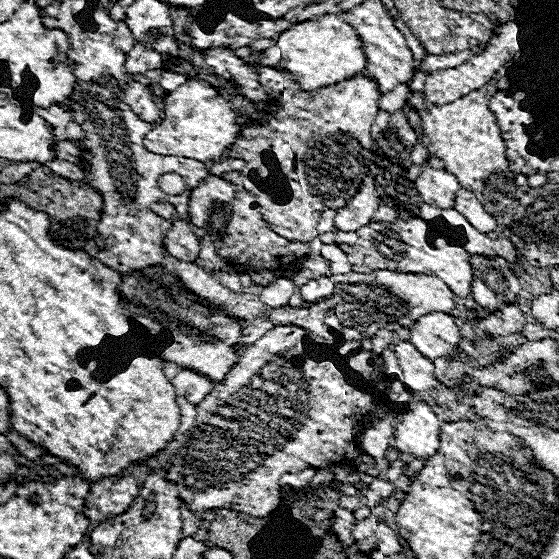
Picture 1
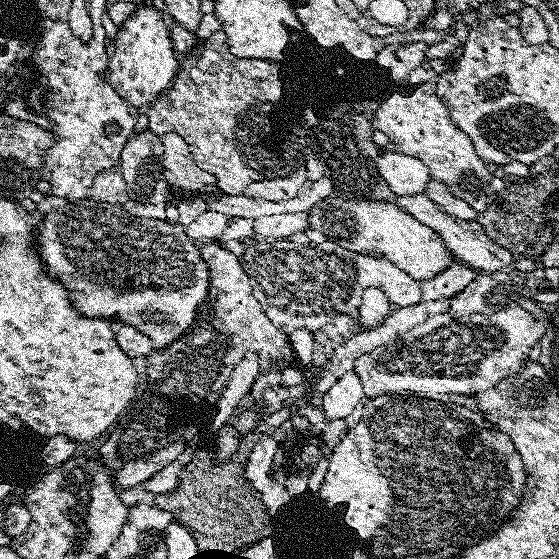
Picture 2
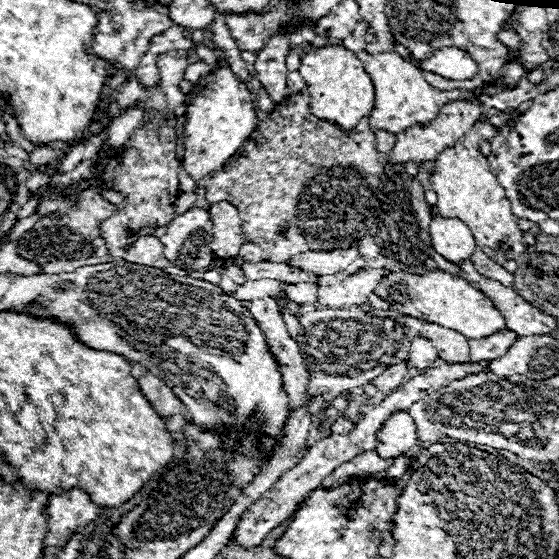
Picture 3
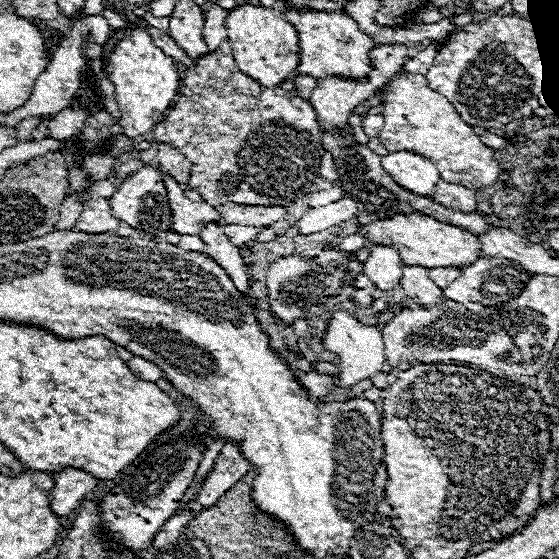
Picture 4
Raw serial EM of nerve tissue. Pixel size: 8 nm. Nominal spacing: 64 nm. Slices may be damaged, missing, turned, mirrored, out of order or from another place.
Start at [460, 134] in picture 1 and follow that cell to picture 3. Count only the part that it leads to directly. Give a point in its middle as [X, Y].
[464, 188]

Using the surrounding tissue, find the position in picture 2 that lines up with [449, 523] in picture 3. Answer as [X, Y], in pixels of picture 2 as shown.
[386, 469]

